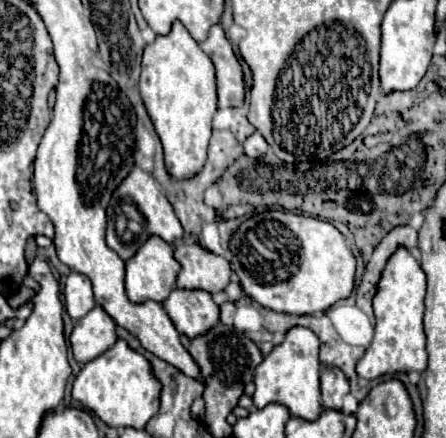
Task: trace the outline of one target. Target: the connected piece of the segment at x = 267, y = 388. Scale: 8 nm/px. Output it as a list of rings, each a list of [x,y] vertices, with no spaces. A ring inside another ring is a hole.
[[[293,326],[287,330],[285,340],[277,344],[269,356],[257,366],[255,372],[255,408],[263,408],[269,402],[279,402],[289,408],[293,416],[315,420],[321,414],[321,390],[319,390],[319,340],[317,334],[305,326]]]

